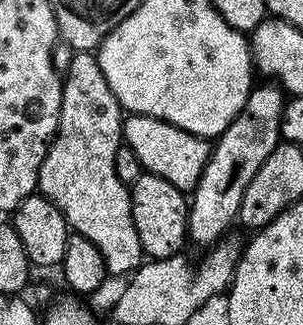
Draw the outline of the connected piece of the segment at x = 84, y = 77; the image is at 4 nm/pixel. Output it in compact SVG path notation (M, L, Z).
M78 51L71 57L73 59L68 63L68 72L65 70L62 75L60 123L48 147L46 161L42 161L38 191L64 214L69 228L75 234L98 245L98 253L102 253L106 261L109 276L127 276L140 266L145 253L142 241L138 241L138 229L134 229L129 188L118 177L118 173L114 173L114 153L118 153L122 145L122 108L110 85L106 85L99 58L91 51Z

